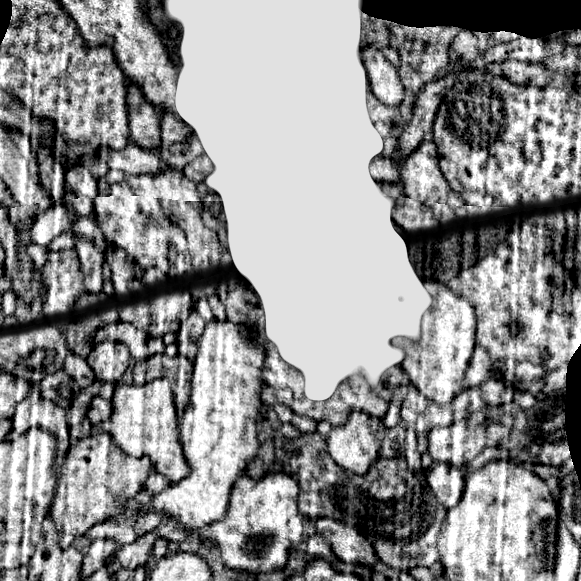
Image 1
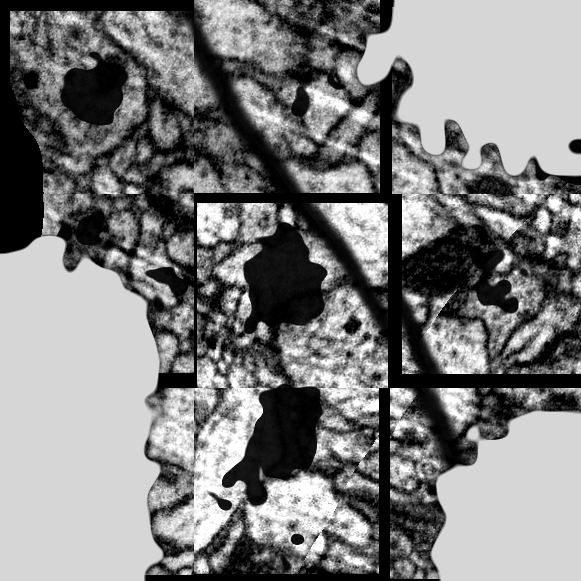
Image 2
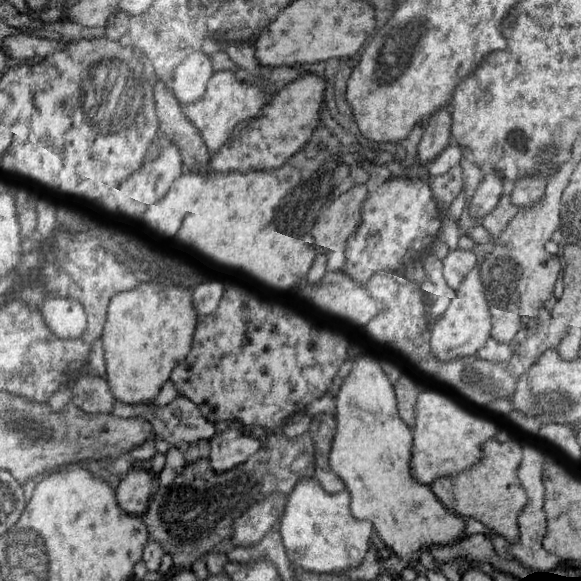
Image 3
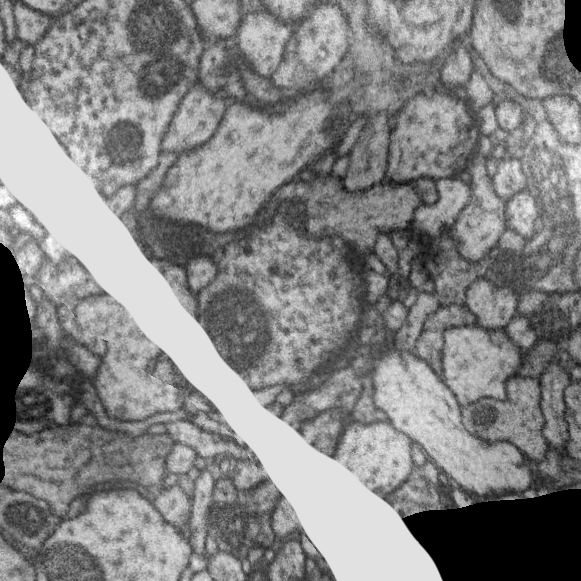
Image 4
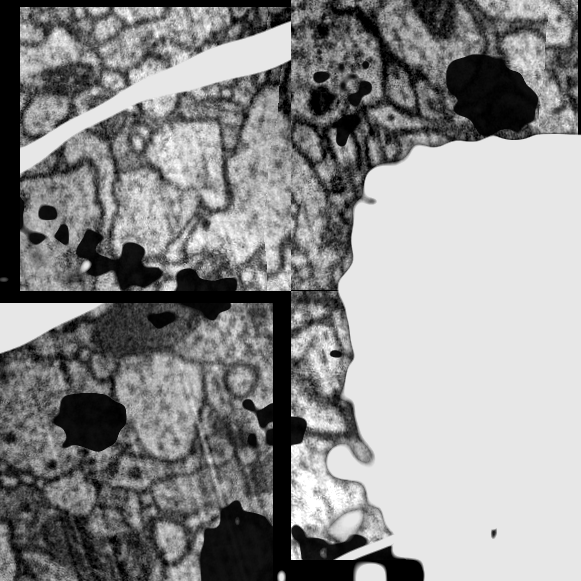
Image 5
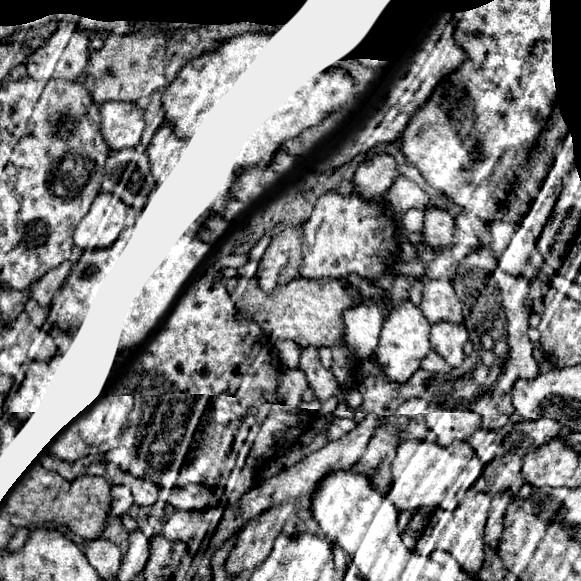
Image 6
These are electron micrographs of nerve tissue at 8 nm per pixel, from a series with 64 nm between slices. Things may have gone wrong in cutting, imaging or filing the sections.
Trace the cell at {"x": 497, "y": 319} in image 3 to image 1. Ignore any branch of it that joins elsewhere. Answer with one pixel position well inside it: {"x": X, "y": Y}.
{"x": 62, "y": 279}

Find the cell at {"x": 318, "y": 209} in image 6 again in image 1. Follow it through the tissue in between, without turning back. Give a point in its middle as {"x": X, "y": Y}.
{"x": 130, "y": 214}

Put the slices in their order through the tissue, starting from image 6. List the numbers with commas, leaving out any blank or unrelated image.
6, 4, 2, 3, 5, 1

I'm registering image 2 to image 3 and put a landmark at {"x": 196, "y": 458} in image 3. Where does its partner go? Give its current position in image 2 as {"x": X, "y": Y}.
{"x": 430, "y": 471}

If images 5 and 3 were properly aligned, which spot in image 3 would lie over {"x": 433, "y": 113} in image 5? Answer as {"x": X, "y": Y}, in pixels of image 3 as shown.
{"x": 403, "y": 154}

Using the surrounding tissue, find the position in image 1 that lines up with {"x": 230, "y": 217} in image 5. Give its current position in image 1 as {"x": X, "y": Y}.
{"x": 180, "y": 489}

